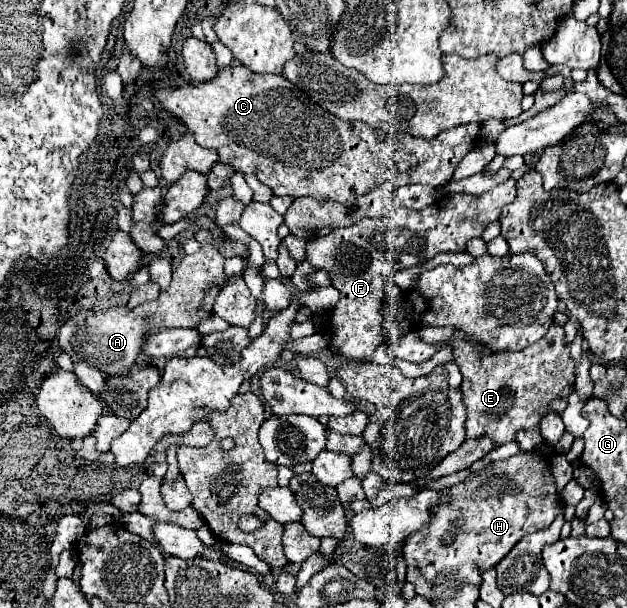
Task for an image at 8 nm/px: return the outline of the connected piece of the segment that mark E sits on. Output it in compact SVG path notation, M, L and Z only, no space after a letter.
M552 323L548 333L542 339L538 339L536 343L532 343L532 345L520 349L520 351L492 351L492 349L486 349L480 343L476 343L476 339L472 339L464 329L456 327L454 335L446 343L426 343L412 331L408 337L404 337L398 343L390 345L390 353L394 357L410 361L410 363L424 363L436 351L440 351L444 345L450 345L454 361L456 361L456 365L460 367L460 373L462 373L460 389L464 393L464 403L466 403L466 409L468 409L466 435L470 439L488 437L492 443L496 443L496 447L500 447L508 441L514 441L520 431L536 429L544 415L548 415L552 411L562 415L564 409L568 407L568 397L574 389L574 365L576 363L570 357L570 347L568 347L568 341L566 341L566 333L558 323Z

